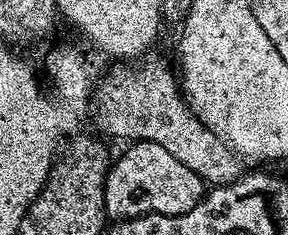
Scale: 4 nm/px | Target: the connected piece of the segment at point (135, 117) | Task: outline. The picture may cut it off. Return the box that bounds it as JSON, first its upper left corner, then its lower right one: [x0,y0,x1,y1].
[90,59,242,184]

